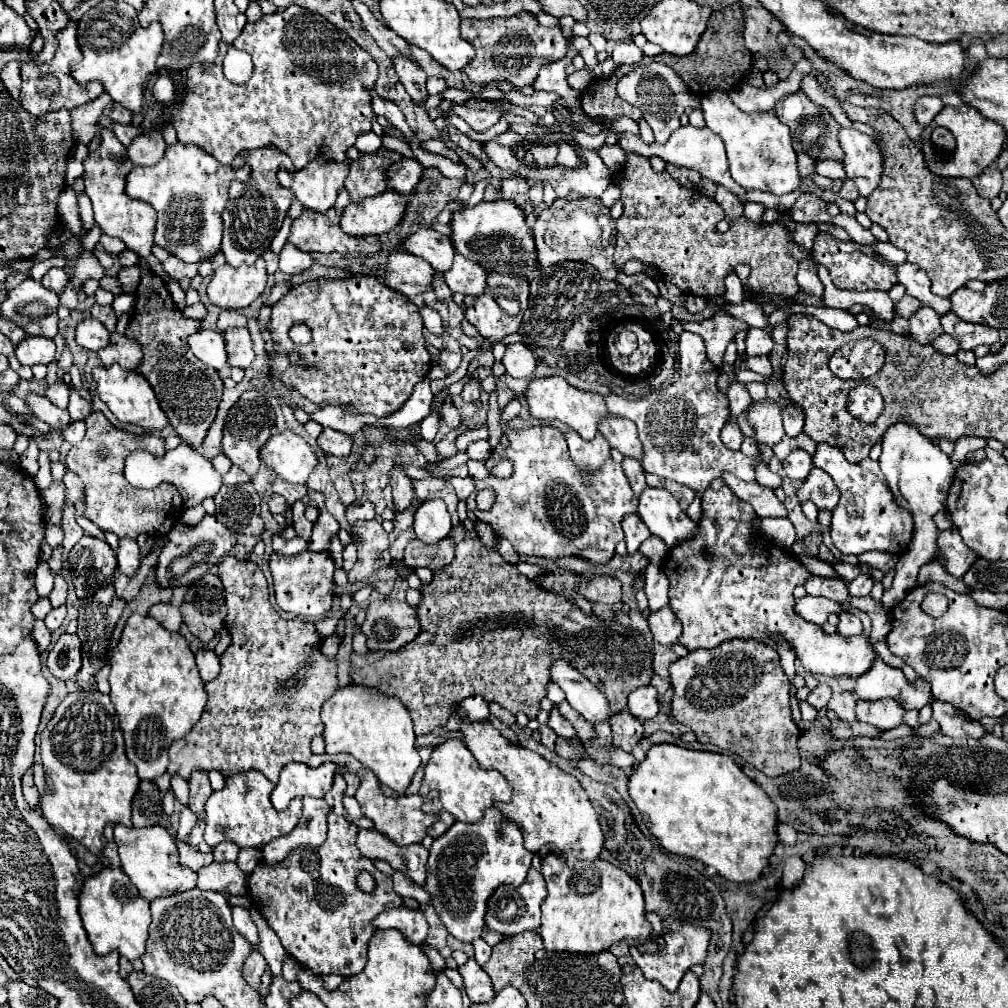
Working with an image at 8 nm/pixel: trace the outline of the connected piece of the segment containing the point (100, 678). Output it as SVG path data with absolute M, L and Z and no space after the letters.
M105 664L103 666L103 668L101 668L100 672L97 675L97 686L96 686L96 690L99 690L99 692L103 693L103 694L109 694L110 692L110 686L108 683L108 676L110 672L110 665L109 664Z

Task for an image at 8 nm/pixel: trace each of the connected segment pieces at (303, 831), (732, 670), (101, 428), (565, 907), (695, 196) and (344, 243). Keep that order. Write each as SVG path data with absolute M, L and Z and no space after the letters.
M303 798L303 816L299 824L285 836L279 836L277 840L269 842L263 848L263 860L267 864L275 864L277 860L283 860L289 850L299 848L299 846L321 846L327 836L327 816L329 816L329 806L321 798Z
M729 640L713 650L691 650L685 658L671 662L669 680L673 686L673 718L689 726L701 744L715 744L727 752L741 756L767 776L797 770L801 756L797 750L799 728L791 720L789 680L781 668L781 656L775 648L753 644L753 640Z
M93 412L85 420L87 434L85 438L75 444L65 458L67 470L75 472L85 484L85 512L83 516L89 518L105 532L113 532L119 538L135 540L139 534L149 536L165 536L181 518L183 512L183 498L173 484L161 484L151 490L135 488L123 478L123 462L127 454L135 450L147 450L153 456L161 458L165 454L163 438L145 434L137 436L125 430L115 428L101 412Z
M547 854L541 860L541 874L547 882L547 898L541 904L543 918L539 926L539 936L543 938L545 950L553 952L581 952L581 954L593 954L593 952L603 952L609 950L613 942L631 938L637 944L643 944L649 940L651 934L651 924L645 918L643 910L643 892L637 880L633 880L627 872L621 868L613 866L607 860L591 860L585 862L583 868L569 868L563 858L555 854Z
M625 150L623 178L615 180L621 190L623 214L617 220L615 240L615 264L621 266L631 258L653 266L661 276L673 282L685 294L697 294L705 298L717 298L725 294L725 276L735 270L737 264L749 264L751 274L745 284L747 296L785 294L797 292L797 266L799 262L789 254L789 244L795 244L791 230L781 222L755 224L747 216L739 216L731 222L727 232L719 232L717 224L727 218L723 208L707 198L697 188L685 188L673 180L667 172L655 174L649 158Z
M329 208L325 214L321 212L311 212L311 210L303 210L303 214L299 218L293 220L291 226L291 234L289 234L289 242L293 246L297 246L303 252L339 252L339 254L353 254L353 252L363 252L363 254L373 254L379 250L379 240L377 236L349 236L345 232L341 232L339 228L339 212L335 212L333 208Z

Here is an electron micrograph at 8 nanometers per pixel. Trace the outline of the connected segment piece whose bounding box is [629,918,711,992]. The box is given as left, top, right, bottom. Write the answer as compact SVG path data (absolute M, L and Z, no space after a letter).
M667 918L667 920L663 920L665 948L653 952L653 954L641 954L631 946L629 956L643 970L645 978L661 982L667 992L675 992L681 976L687 970L691 970L691 966L701 964L705 960L705 952L707 952L707 946L709 946L709 936L711 936L711 932L707 928L699 928L699 926L691 926L691 924L685 924L685 922L675 920L675 918Z

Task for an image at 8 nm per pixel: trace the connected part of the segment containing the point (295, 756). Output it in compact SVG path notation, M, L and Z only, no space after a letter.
M225 556L217 564L217 570L225 586L225 628L231 634L231 644L221 656L223 668L219 676L205 684L209 700L201 720L185 738L171 744L167 772L189 780L197 770L217 770L223 776L259 770L273 784L277 784L279 772L287 762L307 762L311 758L311 738L323 732L323 722L319 718L321 706L337 690L337 658L327 658L321 652L323 636L317 632L313 622L303 622L297 618L285 620L273 610L269 604L267 580L257 562Z

